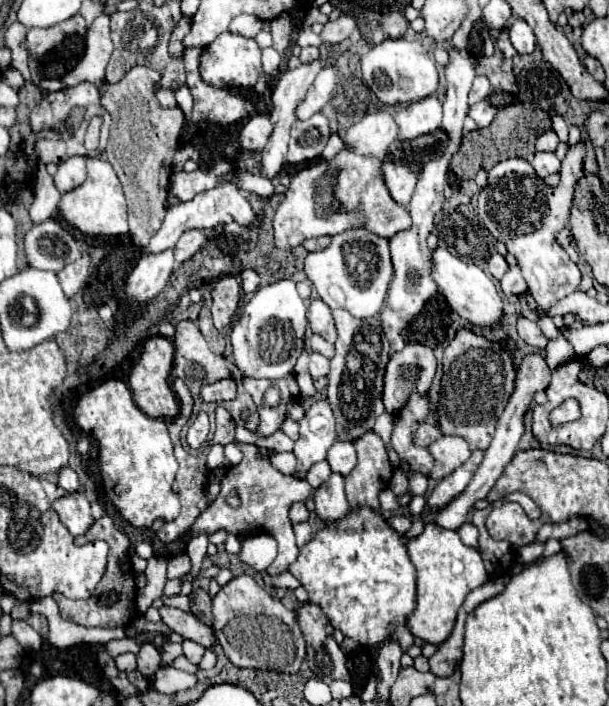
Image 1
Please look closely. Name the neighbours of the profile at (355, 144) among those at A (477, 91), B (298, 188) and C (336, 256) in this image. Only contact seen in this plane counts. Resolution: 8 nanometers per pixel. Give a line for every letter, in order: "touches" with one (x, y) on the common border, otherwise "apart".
A: apart
B: touches (363, 154)
C: apart

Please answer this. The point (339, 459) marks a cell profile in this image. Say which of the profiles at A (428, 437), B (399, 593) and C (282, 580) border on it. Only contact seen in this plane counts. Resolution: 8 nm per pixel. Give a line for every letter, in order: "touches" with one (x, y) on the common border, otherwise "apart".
A: apart
B: apart
C: apart

